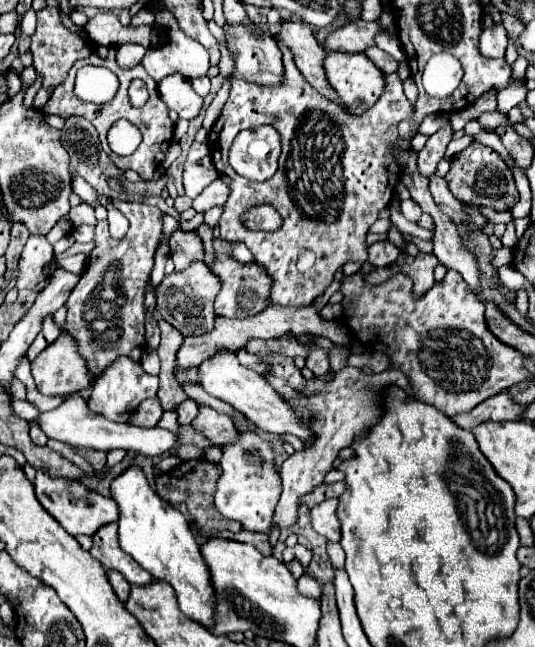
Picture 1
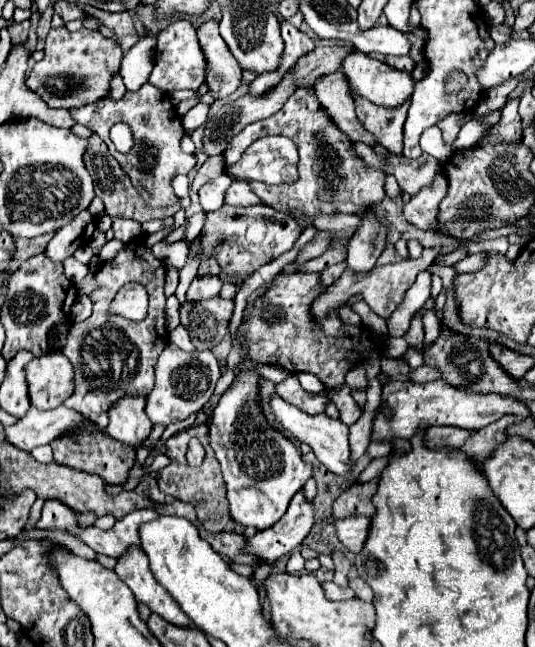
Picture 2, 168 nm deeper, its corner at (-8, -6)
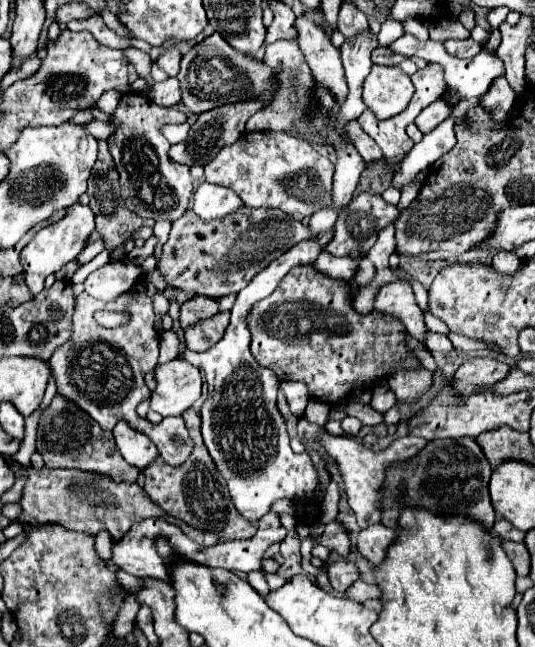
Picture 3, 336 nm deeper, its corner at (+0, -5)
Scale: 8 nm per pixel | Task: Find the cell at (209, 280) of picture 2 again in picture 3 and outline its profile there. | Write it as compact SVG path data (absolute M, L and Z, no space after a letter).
M192 297L184 307L180 309L180 323L182 329L192 327L200 321L206 321L218 313L218 301L212 297Z

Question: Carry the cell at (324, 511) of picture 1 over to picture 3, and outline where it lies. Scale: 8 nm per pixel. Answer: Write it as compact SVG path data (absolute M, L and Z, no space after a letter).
M372 525L358 533L358 551L372 563L382 563L388 547L396 541L396 533L384 525Z

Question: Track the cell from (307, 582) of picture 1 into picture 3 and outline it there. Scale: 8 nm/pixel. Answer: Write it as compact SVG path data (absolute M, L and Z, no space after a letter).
M356 581L346 595L348 595L348 599L354 599L354 601L364 603L366 599L380 599L382 597L382 591L376 585L368 585L364 581Z

